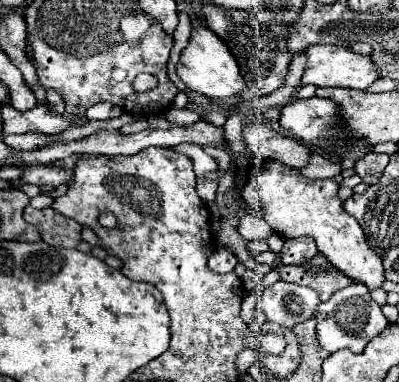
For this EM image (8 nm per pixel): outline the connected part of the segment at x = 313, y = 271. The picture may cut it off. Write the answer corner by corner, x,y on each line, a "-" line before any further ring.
317,255
315,259
303,265
277,263
275,269
279,271
283,281
305,285
317,291
321,301
327,301
333,295
333,291
339,291
351,283
351,279
339,273
323,255

